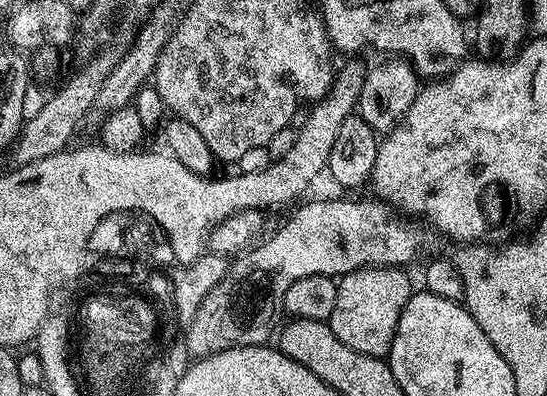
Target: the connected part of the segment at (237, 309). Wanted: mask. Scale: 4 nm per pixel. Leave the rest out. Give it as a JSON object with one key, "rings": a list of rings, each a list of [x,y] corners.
{"rings":[[[315,199],[312,203],[300,202],[298,206],[294,208],[295,212],[268,237],[264,243],[256,245],[252,251],[244,250],[239,260],[232,262],[227,272],[221,281],[217,282],[217,285],[213,286],[211,292],[201,301],[200,307],[196,311],[196,315],[193,317],[191,323],[186,324],[185,331],[187,331],[187,338],[185,338],[185,344],[187,347],[188,356],[195,359],[204,359],[207,355],[216,355],[222,351],[228,351],[234,347],[257,347],[268,342],[267,339],[276,330],[275,318],[281,315],[283,311],[283,298],[285,297],[285,289],[289,289],[289,285],[293,285],[293,281],[297,281],[301,277],[309,277],[310,275],[329,275],[332,277],[342,277],[348,275],[351,271],[357,271],[360,267],[403,267],[407,265],[407,262],[415,255],[415,239],[411,236],[411,231],[405,224],[399,223],[399,218],[387,205],[381,201],[367,199],[361,203],[358,203],[355,199]]]}

